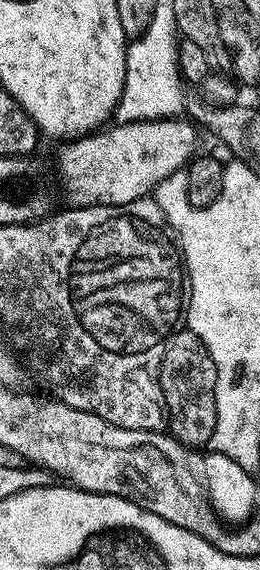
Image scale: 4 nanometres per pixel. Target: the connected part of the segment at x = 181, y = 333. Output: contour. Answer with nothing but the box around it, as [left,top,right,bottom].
[159,328,216,448]

